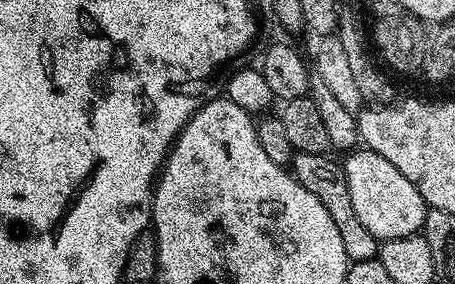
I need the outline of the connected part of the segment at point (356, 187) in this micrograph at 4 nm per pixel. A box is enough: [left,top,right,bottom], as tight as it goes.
[342,147,429,243]

